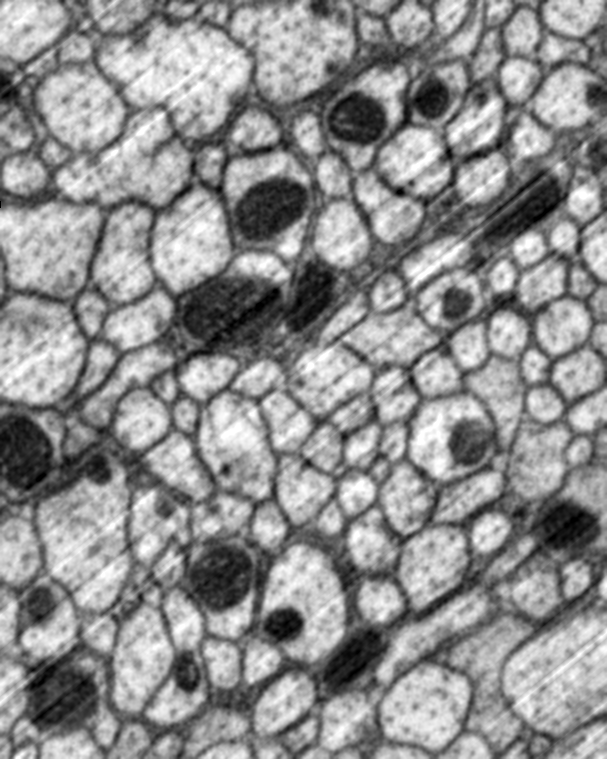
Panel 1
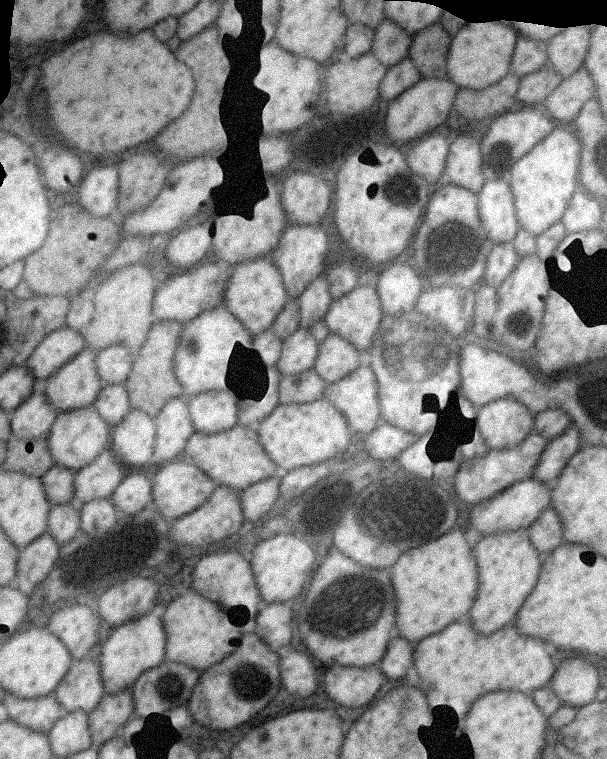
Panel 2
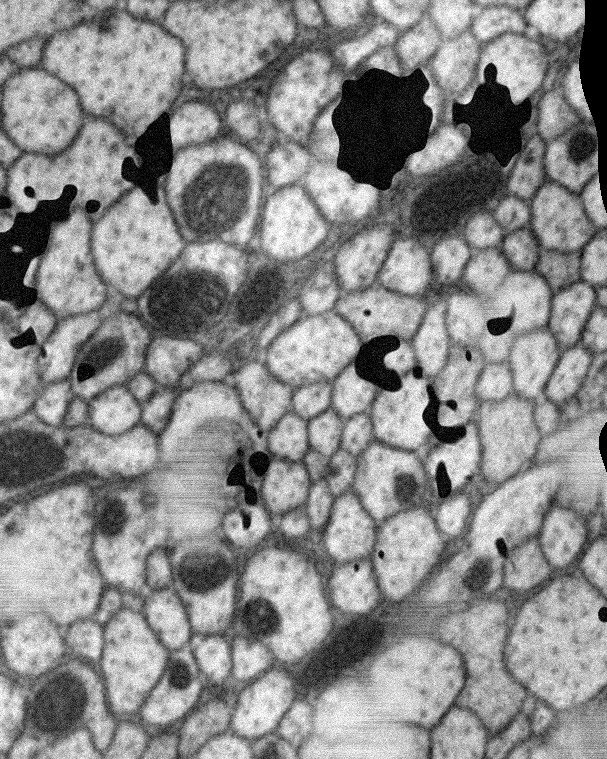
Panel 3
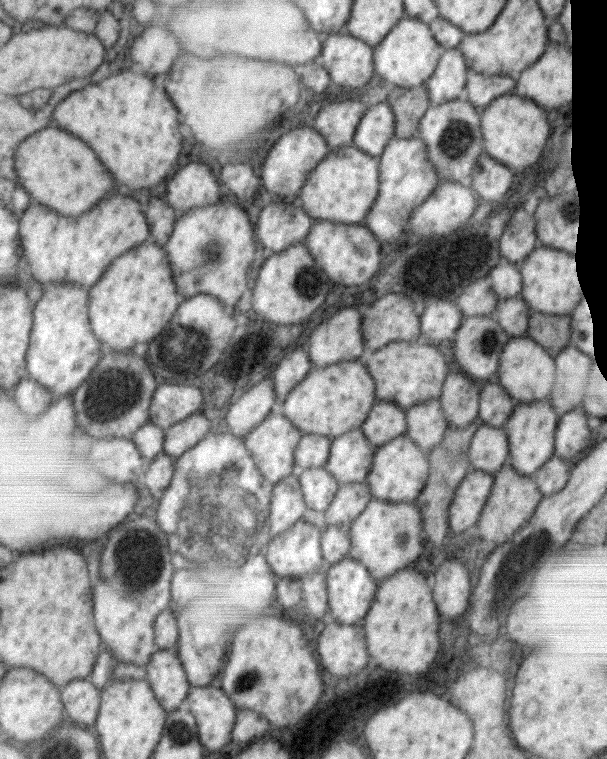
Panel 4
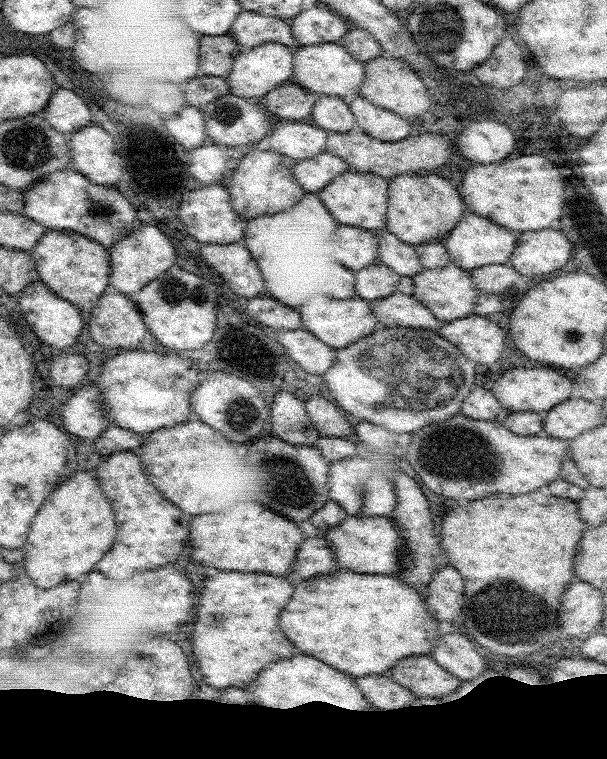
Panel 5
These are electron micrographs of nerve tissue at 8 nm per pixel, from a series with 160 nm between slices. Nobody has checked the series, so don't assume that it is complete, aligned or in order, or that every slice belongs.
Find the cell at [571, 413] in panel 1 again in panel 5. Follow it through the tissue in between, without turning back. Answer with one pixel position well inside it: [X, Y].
[315, 25]

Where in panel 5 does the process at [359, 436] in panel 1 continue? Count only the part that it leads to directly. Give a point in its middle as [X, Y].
[374, 283]

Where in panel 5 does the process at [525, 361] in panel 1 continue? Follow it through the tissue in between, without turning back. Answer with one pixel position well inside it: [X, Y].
[286, 101]

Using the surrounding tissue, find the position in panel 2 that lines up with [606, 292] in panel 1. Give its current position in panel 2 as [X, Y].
[25, 473]

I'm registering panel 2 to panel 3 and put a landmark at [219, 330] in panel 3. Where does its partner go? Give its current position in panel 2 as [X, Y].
[381, 471]

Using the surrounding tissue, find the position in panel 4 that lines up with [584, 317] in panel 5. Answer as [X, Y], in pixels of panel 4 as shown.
[269, 701]

